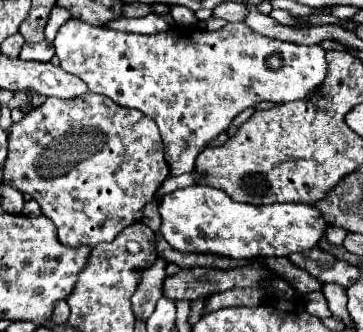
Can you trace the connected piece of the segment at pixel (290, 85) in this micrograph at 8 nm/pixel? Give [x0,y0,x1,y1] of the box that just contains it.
[54,20,328,176]

